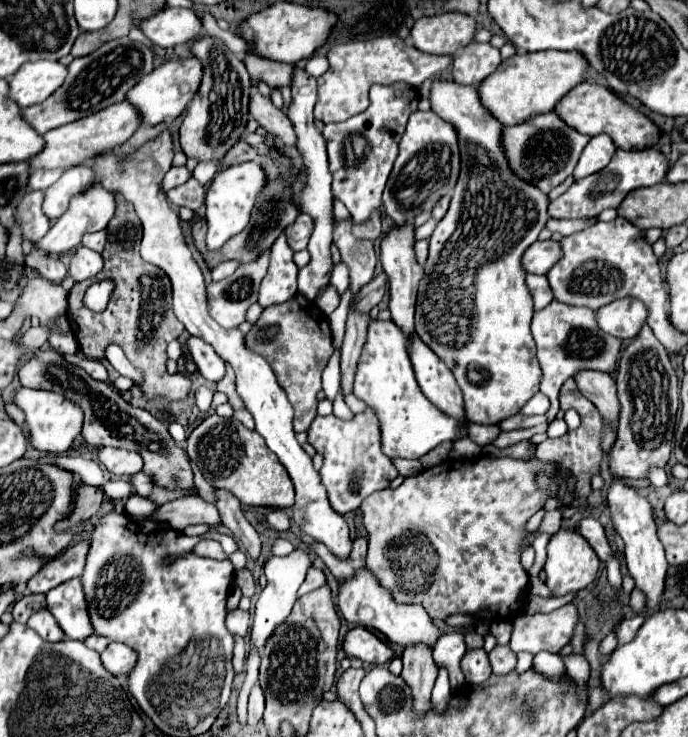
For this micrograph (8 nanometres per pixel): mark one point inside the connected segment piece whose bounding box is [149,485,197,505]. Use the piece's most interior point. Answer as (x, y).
(160, 495)

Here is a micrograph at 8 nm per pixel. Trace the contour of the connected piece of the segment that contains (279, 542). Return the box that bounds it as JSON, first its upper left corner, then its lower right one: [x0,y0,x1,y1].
[271,537,293,555]

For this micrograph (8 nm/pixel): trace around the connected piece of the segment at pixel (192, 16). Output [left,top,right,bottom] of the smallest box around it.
[139,7,201,47]

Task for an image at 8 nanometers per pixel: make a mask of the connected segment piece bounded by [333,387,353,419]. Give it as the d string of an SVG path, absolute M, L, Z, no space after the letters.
M339 387L339 393L337 393L335 401L333 401L333 415L341 417L341 419L351 419L351 417L353 417L351 409L349 409L349 407L345 405L345 401L343 401L343 393L341 393L341 387Z

